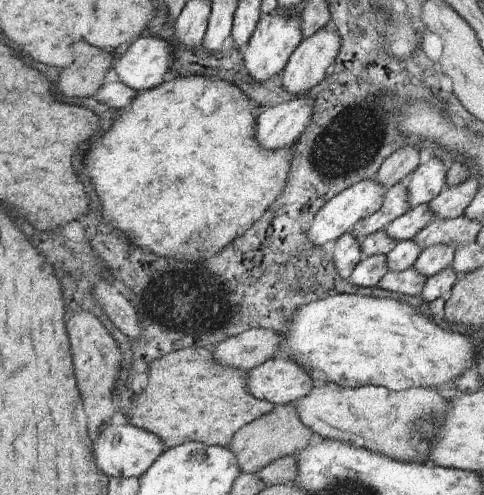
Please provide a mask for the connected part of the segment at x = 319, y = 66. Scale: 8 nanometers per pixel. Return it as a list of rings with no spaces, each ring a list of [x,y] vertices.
[[[326,28],[303,38],[281,73],[286,92],[302,96],[316,86],[332,70],[340,45],[340,34]]]

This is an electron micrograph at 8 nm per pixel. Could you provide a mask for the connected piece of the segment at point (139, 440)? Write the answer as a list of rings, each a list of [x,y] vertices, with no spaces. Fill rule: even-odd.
[[[132,425],[108,426],[94,444],[96,464],[100,464],[100,470],[112,478],[142,476],[156,462],[156,458],[168,450],[166,442],[162,442],[154,432]]]

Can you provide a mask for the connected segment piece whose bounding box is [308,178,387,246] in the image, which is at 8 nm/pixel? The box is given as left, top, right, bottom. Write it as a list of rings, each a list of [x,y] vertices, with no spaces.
[[[364,178],[340,194],[336,194],[315,214],[309,226],[308,240],[314,246],[324,246],[326,242],[337,241],[344,233],[351,231],[358,220],[372,216],[374,212],[380,210],[386,191],[387,189],[382,184],[378,184],[375,178]]]

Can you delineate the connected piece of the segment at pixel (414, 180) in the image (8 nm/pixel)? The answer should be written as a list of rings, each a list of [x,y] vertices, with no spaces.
[[[432,157],[418,168],[406,180],[410,207],[428,204],[434,200],[446,184],[446,166],[440,158]]]

